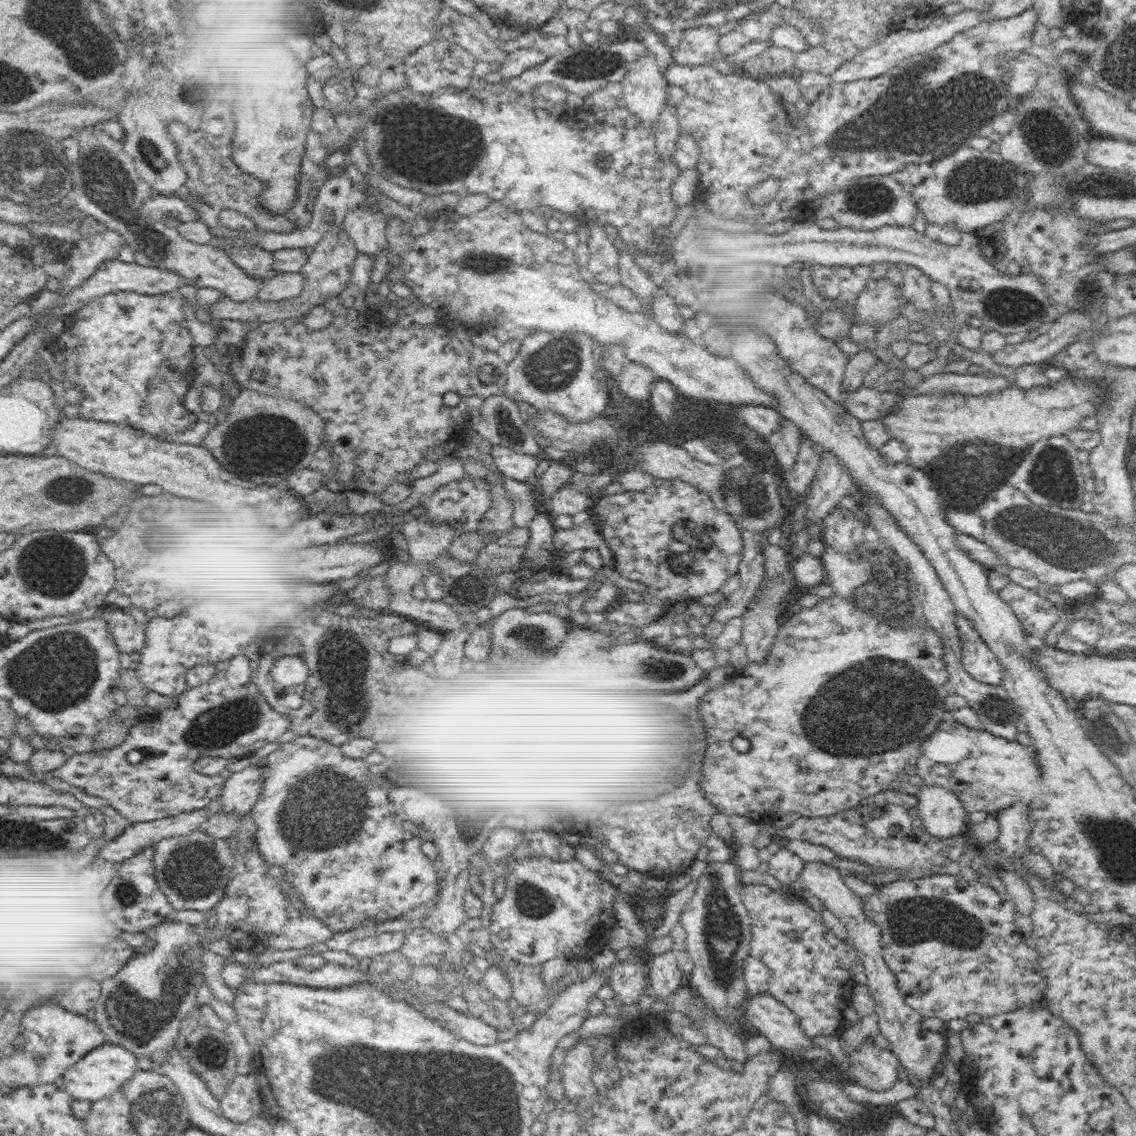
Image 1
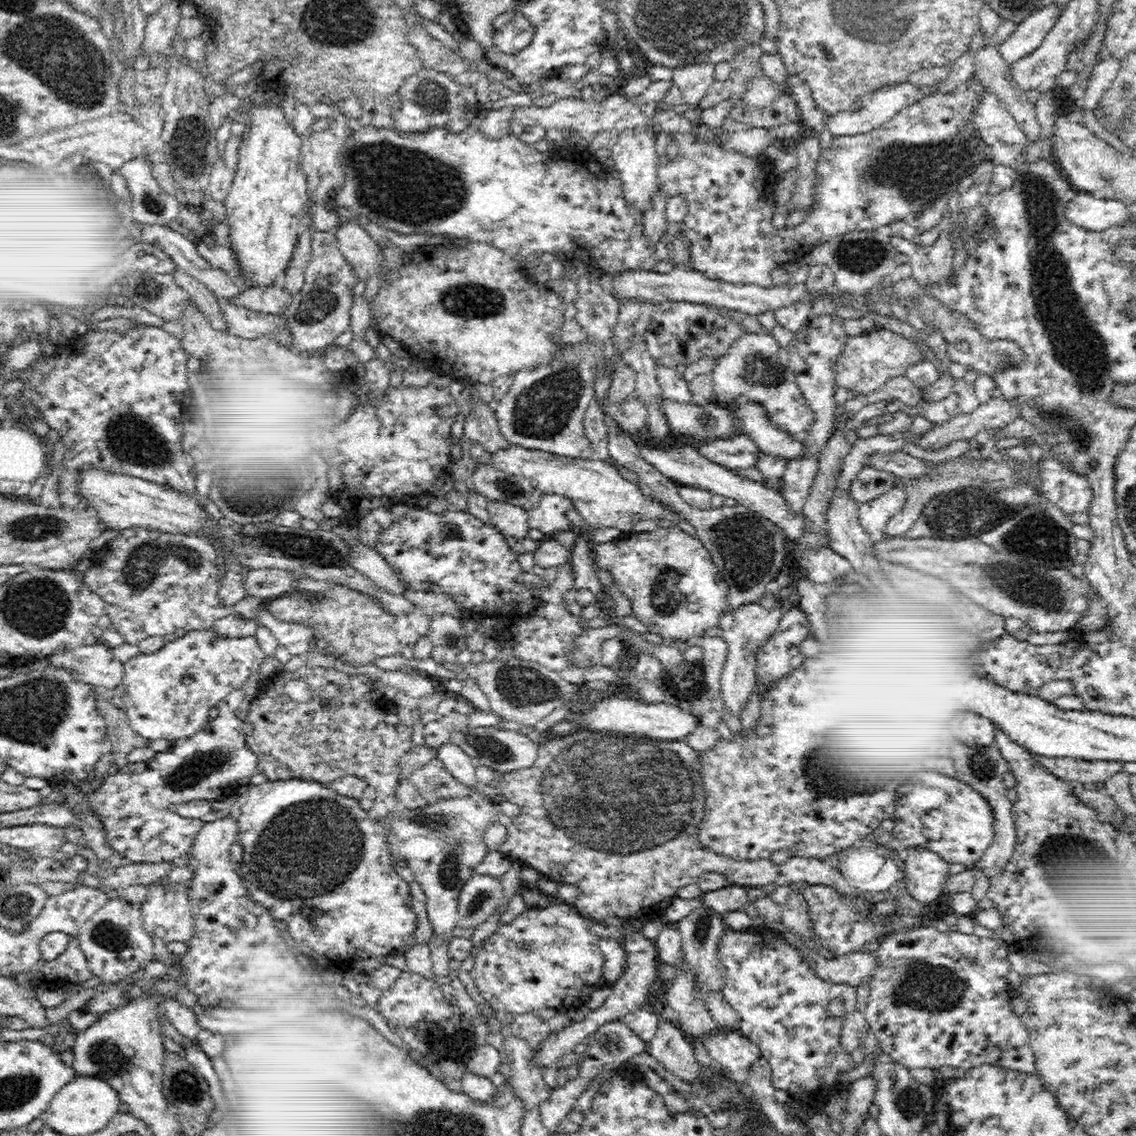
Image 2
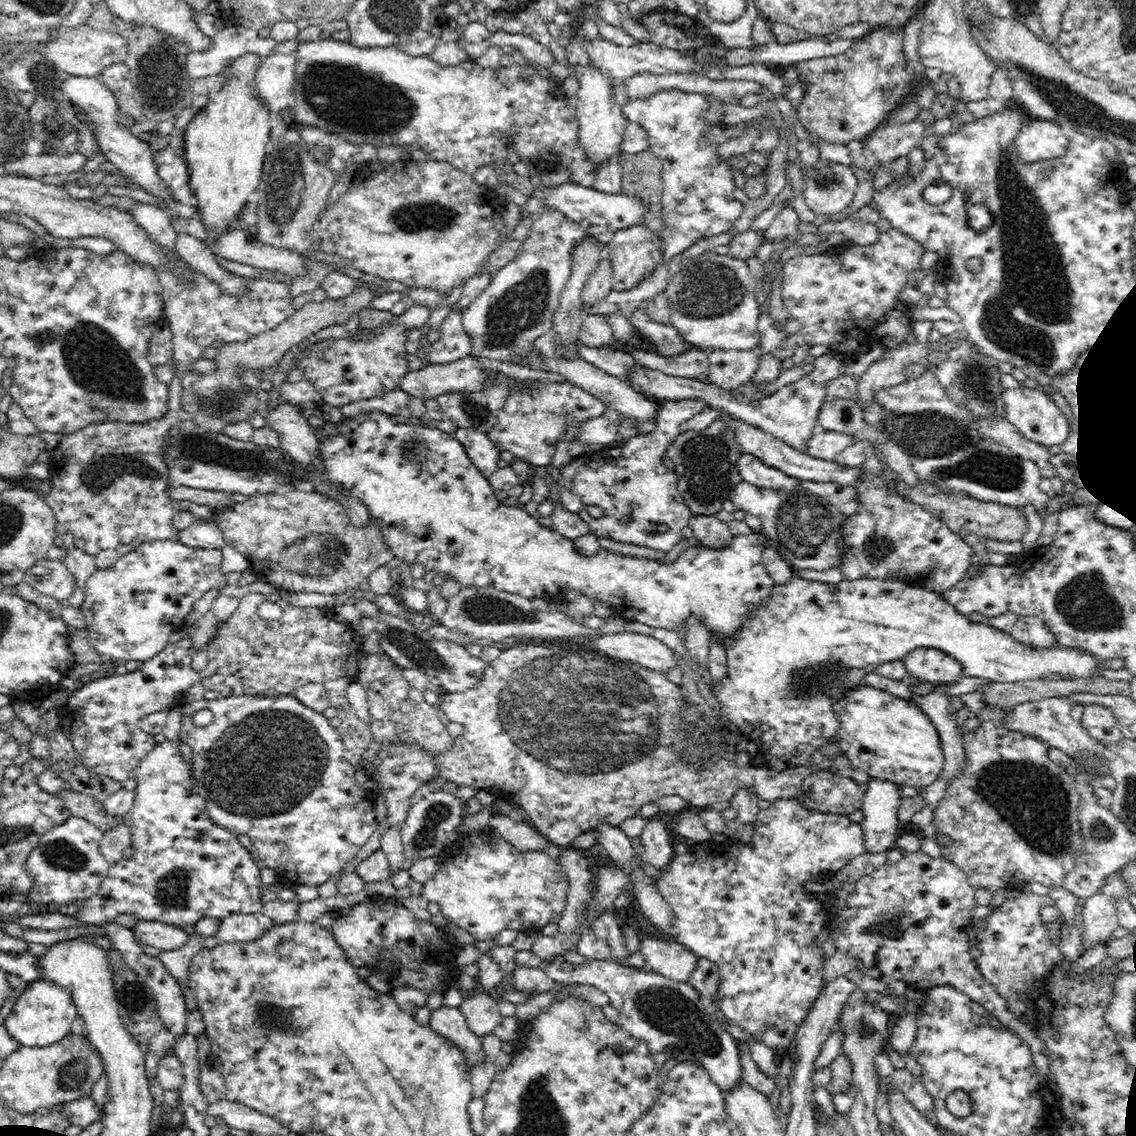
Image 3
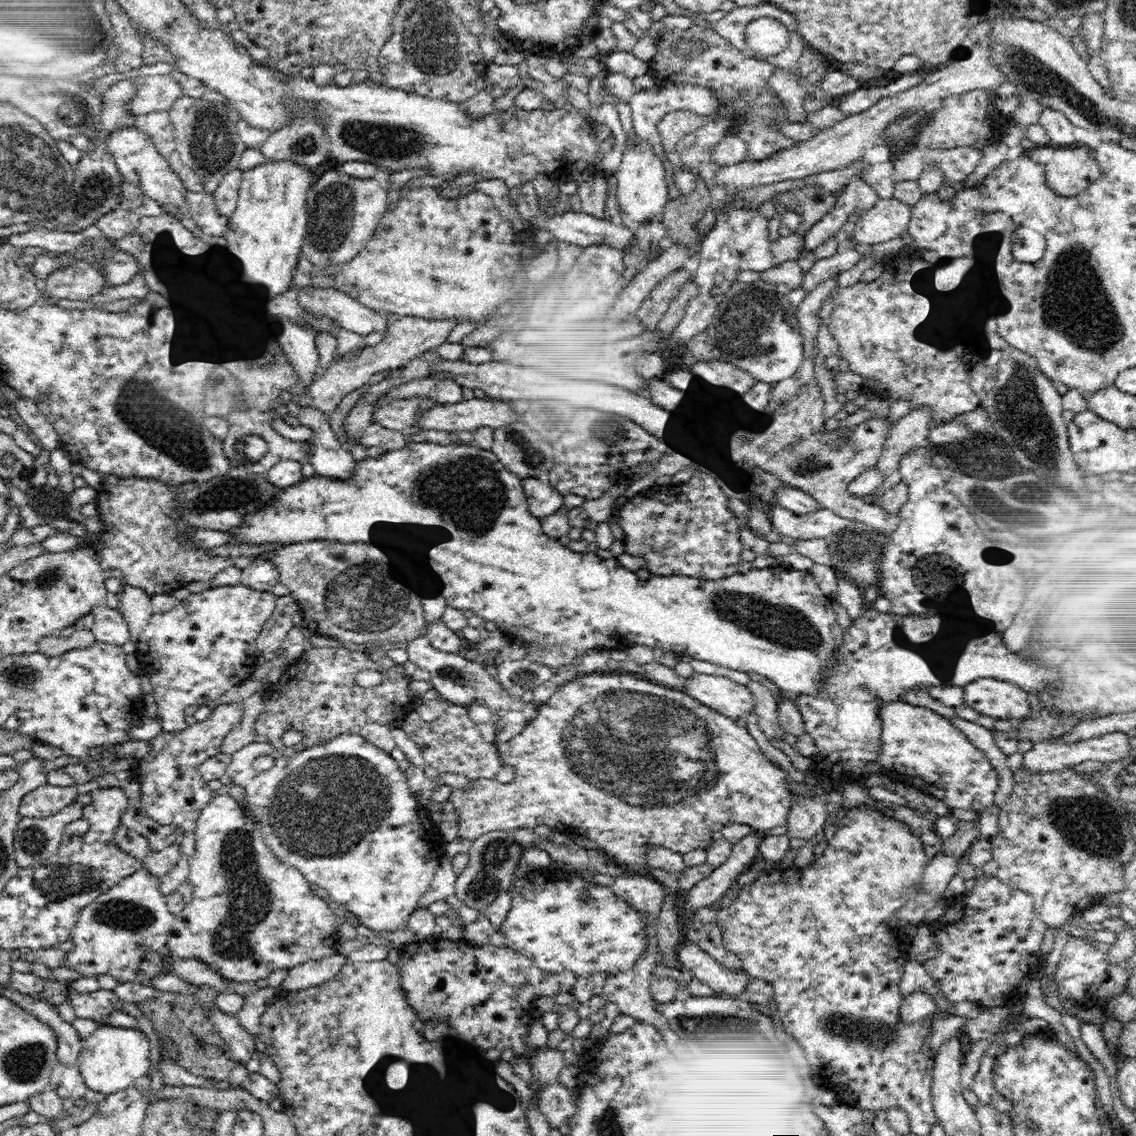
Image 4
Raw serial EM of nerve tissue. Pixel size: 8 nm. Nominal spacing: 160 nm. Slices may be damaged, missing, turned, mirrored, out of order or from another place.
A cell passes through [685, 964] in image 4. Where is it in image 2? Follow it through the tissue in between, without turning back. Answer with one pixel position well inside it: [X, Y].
[732, 1051]

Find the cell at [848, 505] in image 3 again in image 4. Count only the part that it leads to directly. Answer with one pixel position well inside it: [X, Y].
[788, 440]

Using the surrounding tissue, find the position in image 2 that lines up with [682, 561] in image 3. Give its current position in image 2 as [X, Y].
[724, 640]

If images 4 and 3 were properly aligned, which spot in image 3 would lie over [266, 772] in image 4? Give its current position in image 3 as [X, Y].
[205, 727]

